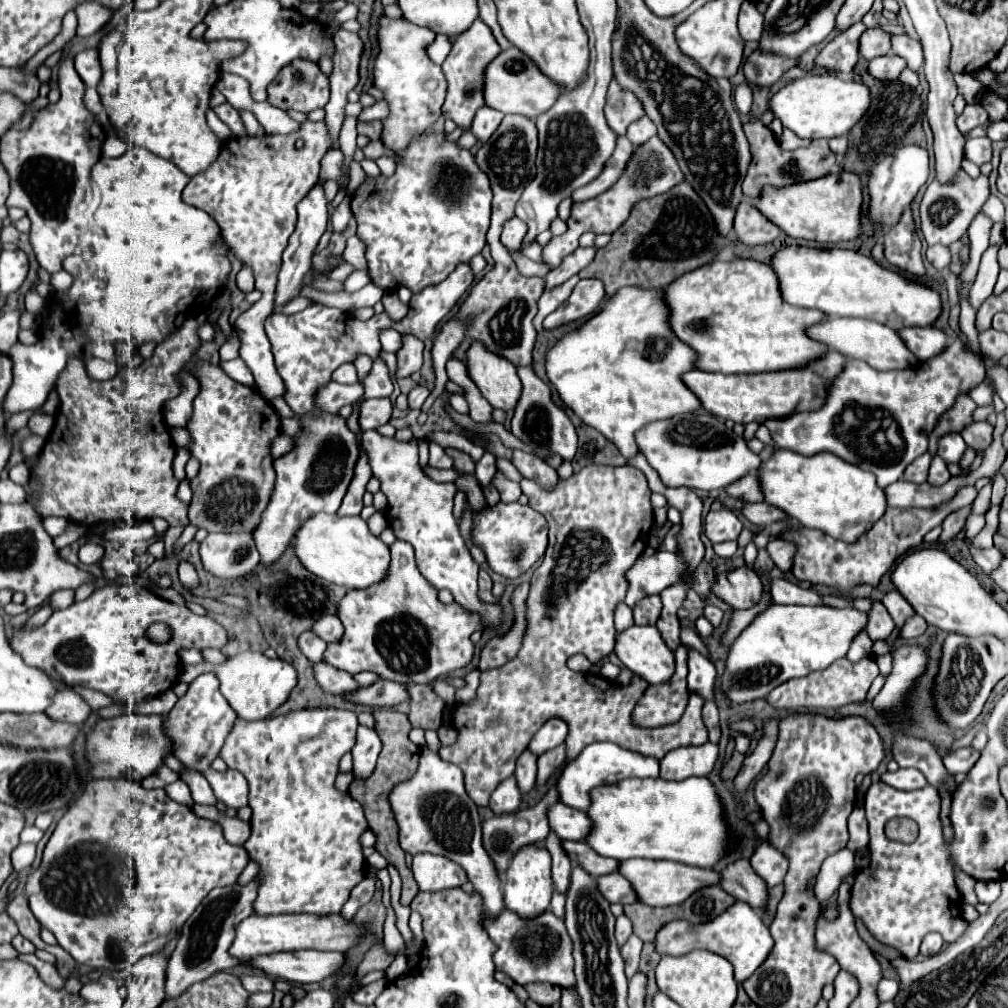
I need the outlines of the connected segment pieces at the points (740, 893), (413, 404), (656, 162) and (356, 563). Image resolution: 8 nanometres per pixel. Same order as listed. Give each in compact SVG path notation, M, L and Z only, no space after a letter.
M736 859L724 871L720 871L720 887L734 899L746 901L754 911L764 913L768 889L764 881L754 873L748 859Z
M420 385L414 387L414 389L408 393L408 407L420 411L420 407L422 407L422 403L426 401L428 395L430 395L430 391L428 391L426 387L420 387Z
M652 137L648 143L636 147L634 157L630 159L630 165L628 165L626 173L620 177L620 181L612 189L608 189L606 193L602 193L602 195L598 195L594 199L574 203L572 215L566 221L568 231L564 235L560 235L560 237L550 239L550 243L542 249L542 263L548 265L548 269L558 267L568 253L578 249L578 239L580 239L582 233L586 233L586 231L592 231L596 235L614 233L628 219L630 209L632 209L632 205L636 201L640 201L644 197L654 197L654 195L666 193L666 191L670 191L674 185L678 185L682 181L684 181L684 173L680 171L672 151L658 137Z
M316 513L298 527L292 545L296 557L310 573L346 589L364 589L384 579L390 565L390 549L380 541L380 537L370 533L362 517Z

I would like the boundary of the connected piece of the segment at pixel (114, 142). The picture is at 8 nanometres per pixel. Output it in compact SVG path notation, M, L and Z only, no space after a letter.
M108 137L104 143L104 155L106 157L120 157L126 153L126 149L128 149L128 143L118 139L118 137Z

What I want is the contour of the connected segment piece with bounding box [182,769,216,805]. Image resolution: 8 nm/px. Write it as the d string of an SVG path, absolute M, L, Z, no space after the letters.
M190 769L190 771L186 771L182 775L182 779L188 783L196 803L200 803L200 805L216 805L216 797L214 797L214 793L212 793L212 789L210 789L210 785L208 785L208 781L206 781L206 777L202 773Z

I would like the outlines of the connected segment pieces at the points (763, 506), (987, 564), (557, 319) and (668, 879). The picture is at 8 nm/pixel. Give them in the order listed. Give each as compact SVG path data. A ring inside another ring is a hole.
M762 501L762 503L746 503L744 509L742 509L742 513L744 513L744 517L746 517L750 523L754 523L754 525L758 525L758 527L764 527L764 525L768 525L768 523L786 519L786 513L784 513L784 511L780 511L778 507L772 507L772 505L768 505L768 503L764 503L764 501Z
M966 537L964 541L966 541L968 549L970 549L972 559L976 561L976 565L978 565L978 567L980 567L984 573L994 571L994 569L1000 565L1002 555L1000 555L1000 551L998 551L996 547L990 547L990 549L980 549L980 547L974 547L972 539L968 539L968 537Z
M580 279L572 295L554 313L550 313L544 319L544 327L552 329L552 327L560 327L560 325L578 321L582 317L592 317L594 313L598 313L602 299L604 299L602 281Z
M626 859L620 861L618 873L624 875L630 885L634 887L634 893L638 893L638 901L650 907L668 907L678 905L690 897L690 893L698 891L706 885L718 885L718 873L702 867L690 867L676 861L652 861L652 859Z

